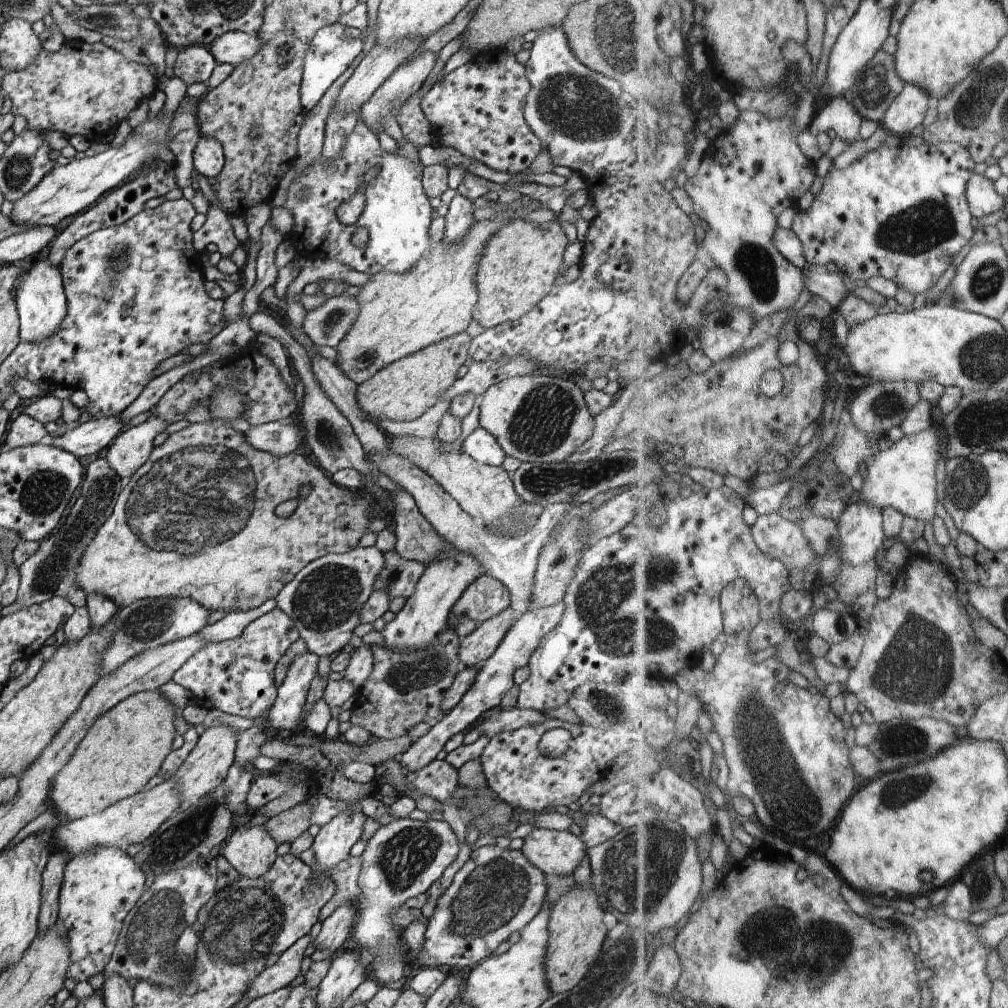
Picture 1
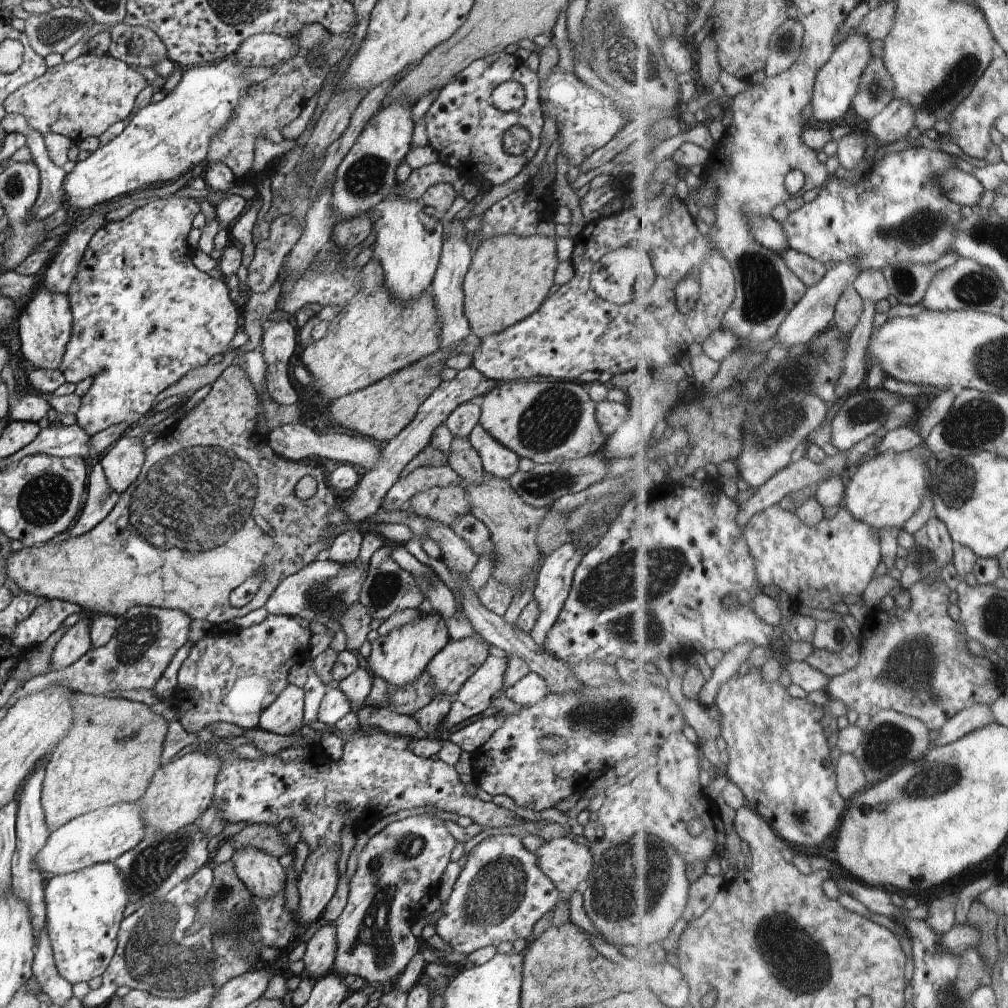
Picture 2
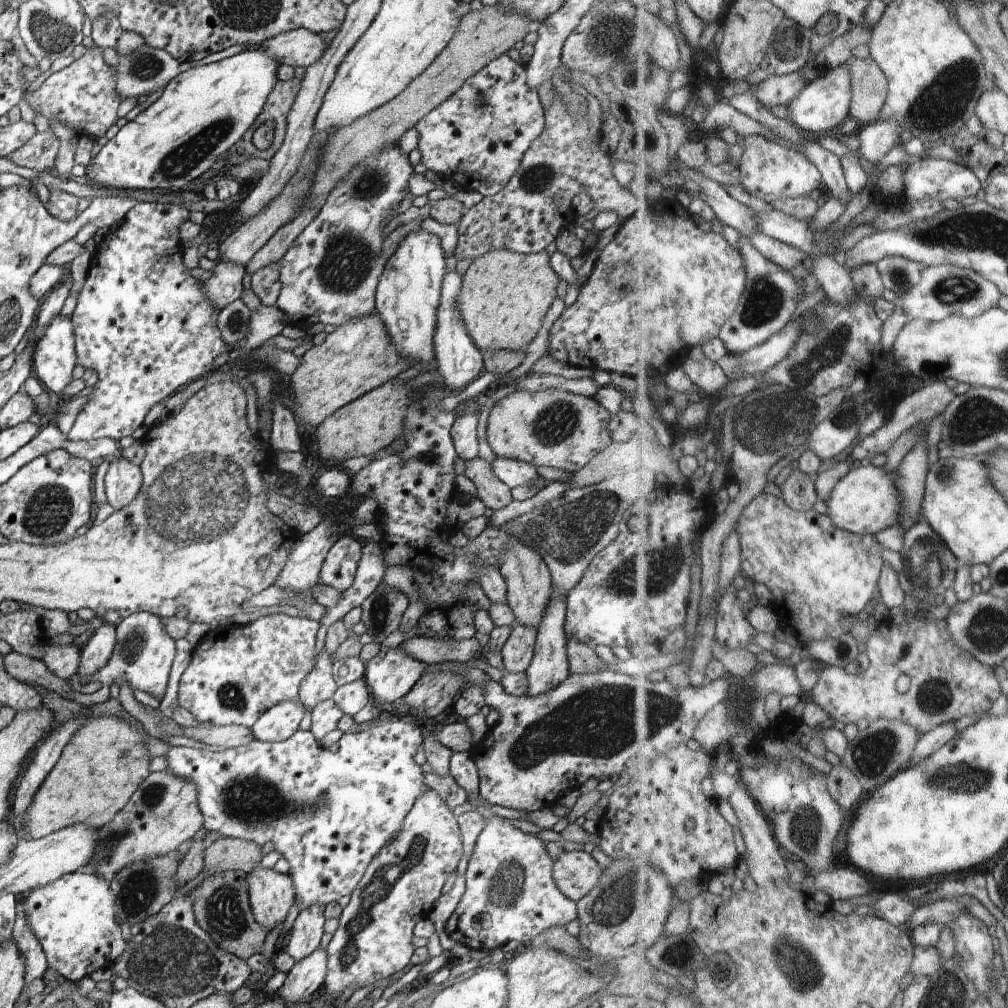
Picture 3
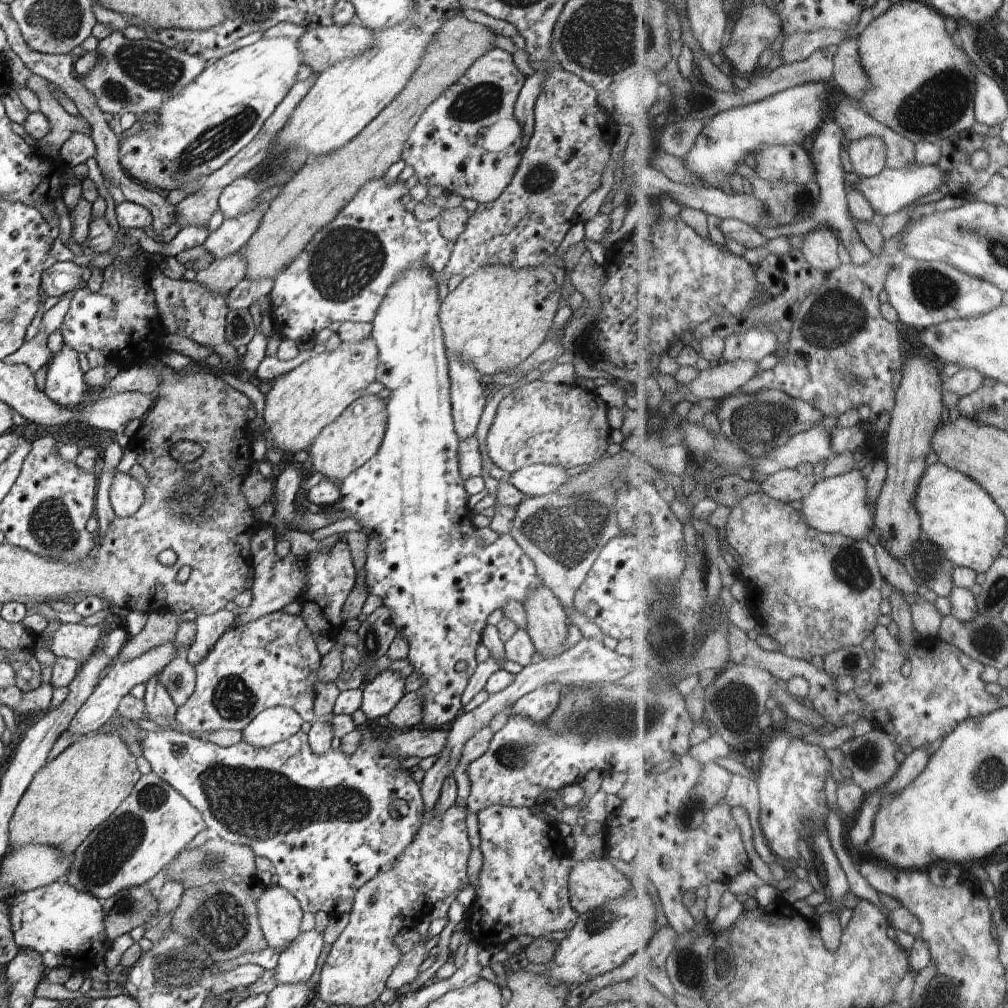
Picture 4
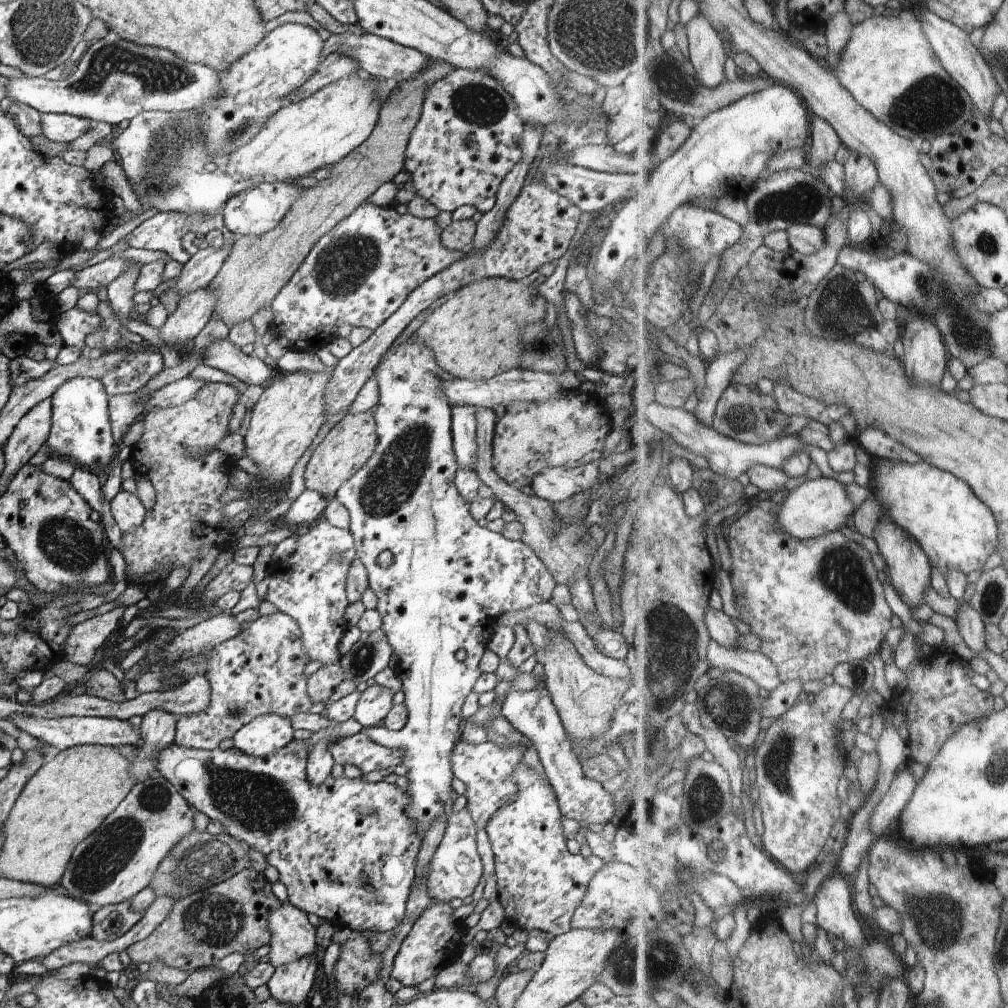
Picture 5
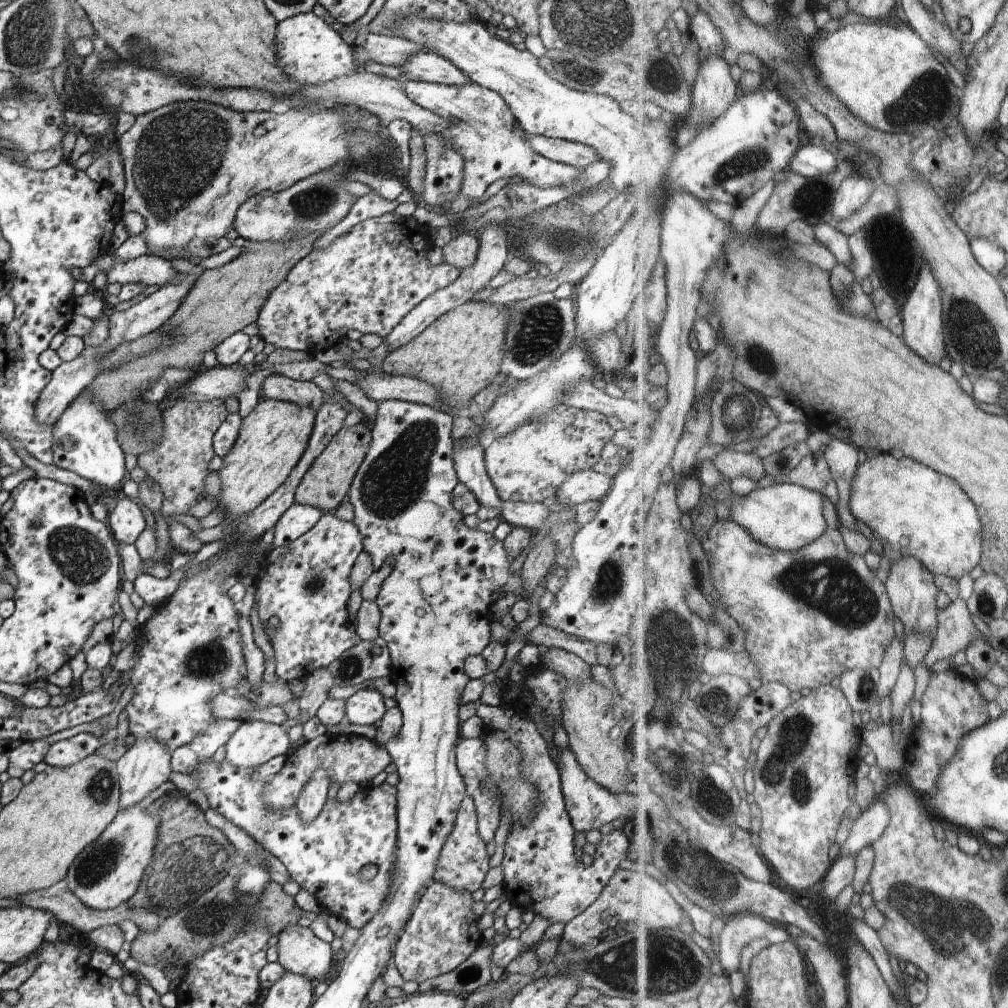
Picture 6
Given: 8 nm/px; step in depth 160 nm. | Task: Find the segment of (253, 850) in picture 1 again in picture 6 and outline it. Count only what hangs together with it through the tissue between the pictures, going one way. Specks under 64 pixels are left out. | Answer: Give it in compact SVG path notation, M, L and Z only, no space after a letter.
M288 924L278 935L277 964L285 971L306 976L315 983L323 980L332 964L333 950L310 928L300 924Z

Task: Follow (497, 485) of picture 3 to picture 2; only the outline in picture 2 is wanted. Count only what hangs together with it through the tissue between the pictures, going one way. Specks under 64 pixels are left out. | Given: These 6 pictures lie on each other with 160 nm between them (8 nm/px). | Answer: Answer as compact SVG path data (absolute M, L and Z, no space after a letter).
M469 437L452 439L447 464L468 482L476 484L486 480L480 455L471 445Z

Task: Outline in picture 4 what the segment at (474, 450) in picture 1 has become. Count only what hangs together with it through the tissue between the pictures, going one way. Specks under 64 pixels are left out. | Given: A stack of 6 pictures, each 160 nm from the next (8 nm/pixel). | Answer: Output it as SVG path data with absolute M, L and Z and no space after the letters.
M528 465L511 472L509 482L526 497L537 497L558 492L571 478L562 467Z

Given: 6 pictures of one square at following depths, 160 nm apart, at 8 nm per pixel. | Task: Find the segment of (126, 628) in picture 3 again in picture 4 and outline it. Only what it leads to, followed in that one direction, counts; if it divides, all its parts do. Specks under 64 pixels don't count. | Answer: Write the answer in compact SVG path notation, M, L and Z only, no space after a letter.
M158 675L151 676L146 682L144 695L147 718L155 722L160 730L170 730L171 724L176 721L176 705L169 695L167 688L159 681Z

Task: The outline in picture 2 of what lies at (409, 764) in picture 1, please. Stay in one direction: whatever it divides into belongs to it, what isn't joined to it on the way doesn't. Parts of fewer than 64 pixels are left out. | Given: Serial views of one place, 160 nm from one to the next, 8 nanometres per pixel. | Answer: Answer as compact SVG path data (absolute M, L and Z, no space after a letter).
M490 652L488 658L457 692L455 701L443 720L441 731L458 726L490 707L494 696L506 689L505 672L508 658L510 657L506 654Z

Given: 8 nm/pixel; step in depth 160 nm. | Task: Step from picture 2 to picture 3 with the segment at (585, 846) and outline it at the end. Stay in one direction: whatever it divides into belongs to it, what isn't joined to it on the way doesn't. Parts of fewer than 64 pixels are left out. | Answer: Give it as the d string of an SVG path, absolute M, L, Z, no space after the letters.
M563 850L554 859L553 877L564 896L579 901L599 883L602 866L590 855L581 851Z

